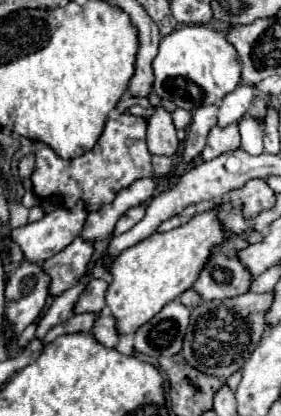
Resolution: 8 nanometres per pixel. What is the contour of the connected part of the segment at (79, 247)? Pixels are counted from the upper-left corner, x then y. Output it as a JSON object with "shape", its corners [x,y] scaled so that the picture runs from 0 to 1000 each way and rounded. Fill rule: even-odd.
{"shape":[[[278,567],[278,572],[270,572],[270,577],[263,577],[263,582],[256,582],[256,587],[249,587],[249,591],[242,591],[242,596],[235,596],[235,601],[221,601],[221,606],[206,606],[206,611],[199,611],[199,615],[185,615],[185,620],[178,620],[178,625],[164,625],[164,630],[157,630],[157,635],[149,635],[149,644],[164,644],[164,654],[171,654],[171,659],[178,659],[178,668],[185,668],[185,683],[178,683],[178,707],[185,707],[185,712],[206,712],[206,707],[221,707],[221,702],[228,702],[228,697],[242,697],[242,692],[249,692],[249,688],[263,688],[263,678],[270,678],[270,673],[278,673],[278,668],[285,668],[285,663],[299,663],[299,654],[306,654],[306,649],[313,649],[313,635],[320,635],[320,625],[327,625],[327,611],[335,611],[335,587],[327,587],[327,582],[313,582],[313,577],[299,577],[299,572],[292,572],[292,567]],[[221,639],[256,639],[256,649],[263,649],[263,668],[270,668],[270,673],[256,673],[256,683],[249,683],[249,678],[228,678],[228,673],[221,673],[221,668],[214,668],[214,644],[221,644]]]}

